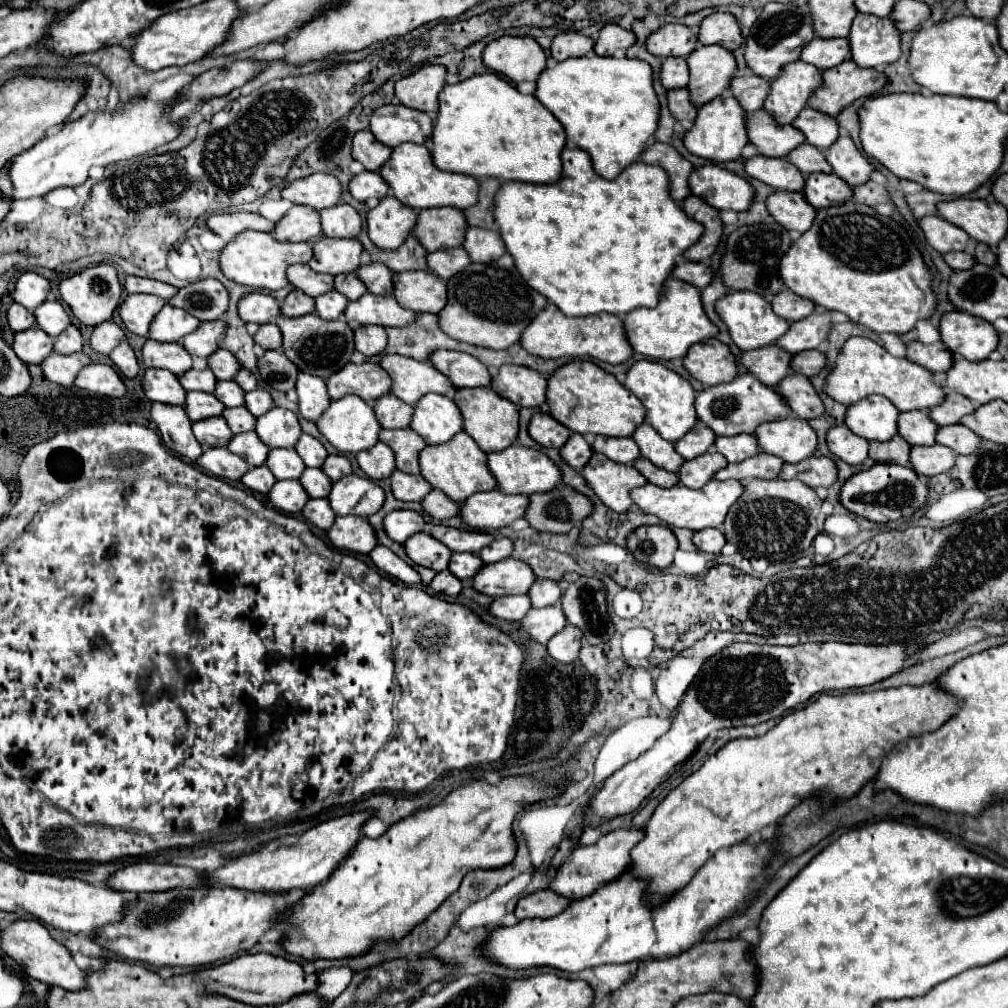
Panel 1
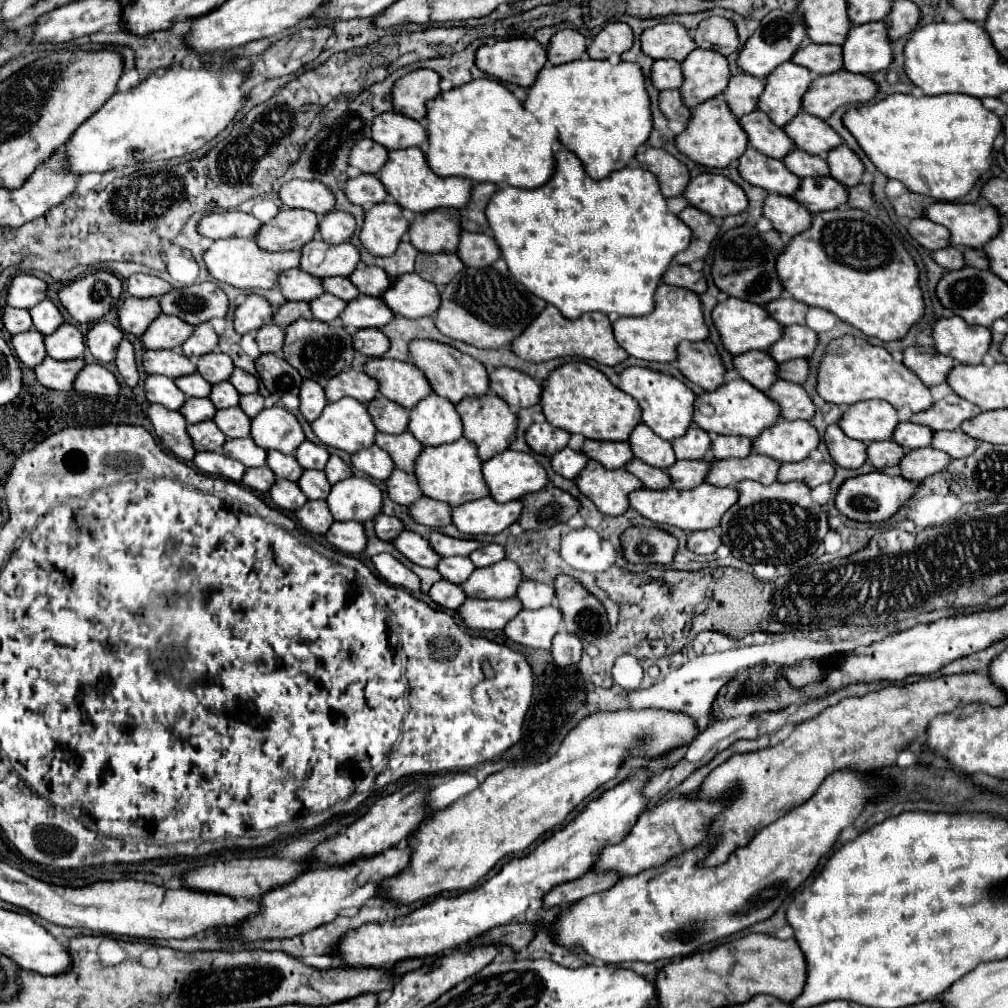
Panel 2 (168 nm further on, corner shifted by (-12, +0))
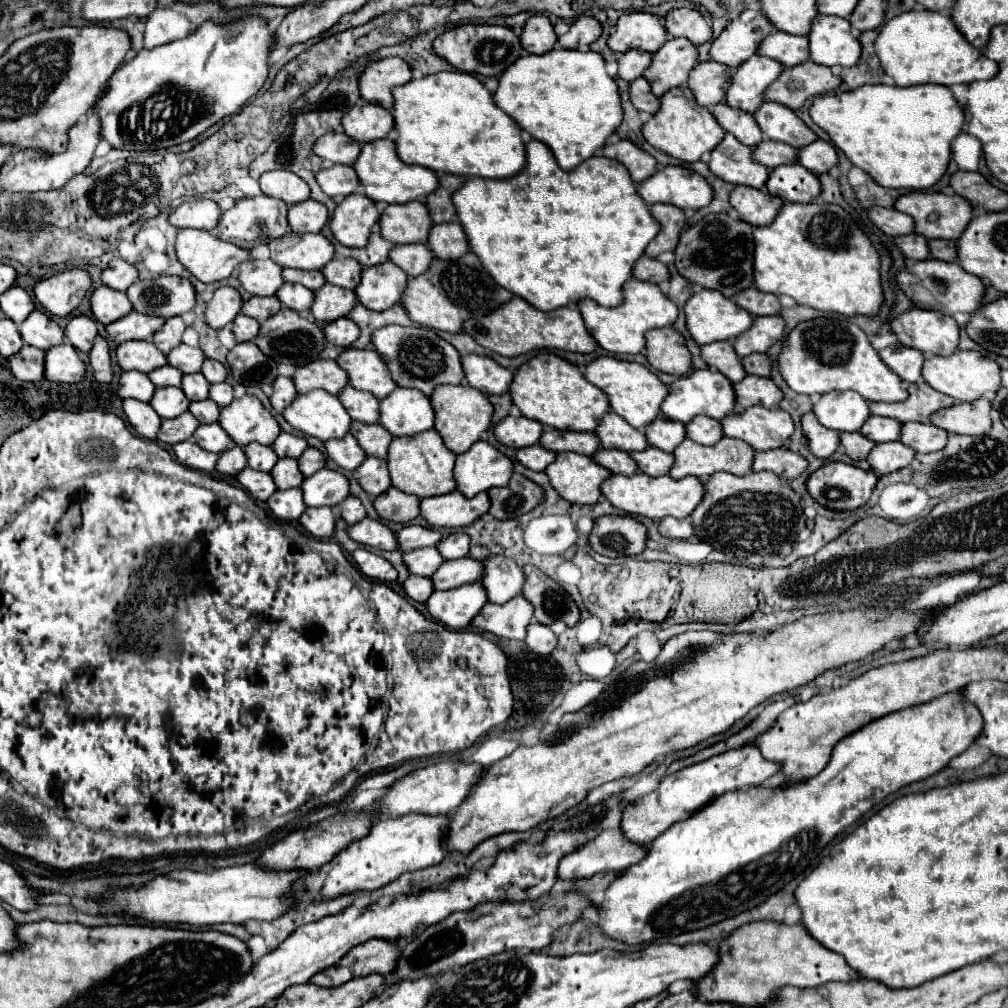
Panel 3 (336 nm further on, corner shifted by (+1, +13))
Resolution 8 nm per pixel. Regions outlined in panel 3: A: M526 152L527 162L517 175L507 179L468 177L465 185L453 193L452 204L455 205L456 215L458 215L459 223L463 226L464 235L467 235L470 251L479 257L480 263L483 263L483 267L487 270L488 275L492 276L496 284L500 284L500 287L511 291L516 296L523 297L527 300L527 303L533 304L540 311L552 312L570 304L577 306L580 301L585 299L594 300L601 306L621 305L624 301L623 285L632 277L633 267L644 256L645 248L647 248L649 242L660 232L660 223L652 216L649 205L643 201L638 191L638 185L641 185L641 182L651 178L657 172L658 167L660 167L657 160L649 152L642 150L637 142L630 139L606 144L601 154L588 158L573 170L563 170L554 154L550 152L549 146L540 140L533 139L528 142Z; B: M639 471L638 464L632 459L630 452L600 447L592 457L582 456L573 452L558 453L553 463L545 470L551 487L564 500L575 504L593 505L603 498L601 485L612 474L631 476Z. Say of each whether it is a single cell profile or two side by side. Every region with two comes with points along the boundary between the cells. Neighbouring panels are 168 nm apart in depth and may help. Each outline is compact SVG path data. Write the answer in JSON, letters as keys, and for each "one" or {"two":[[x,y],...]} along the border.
{"A":{"two":[[601,154],[614,158],[621,163],[627,169],[630,178],[637,185]]},"B":{"two":[[592,457],[597,463],[606,467],[612,473]]}}

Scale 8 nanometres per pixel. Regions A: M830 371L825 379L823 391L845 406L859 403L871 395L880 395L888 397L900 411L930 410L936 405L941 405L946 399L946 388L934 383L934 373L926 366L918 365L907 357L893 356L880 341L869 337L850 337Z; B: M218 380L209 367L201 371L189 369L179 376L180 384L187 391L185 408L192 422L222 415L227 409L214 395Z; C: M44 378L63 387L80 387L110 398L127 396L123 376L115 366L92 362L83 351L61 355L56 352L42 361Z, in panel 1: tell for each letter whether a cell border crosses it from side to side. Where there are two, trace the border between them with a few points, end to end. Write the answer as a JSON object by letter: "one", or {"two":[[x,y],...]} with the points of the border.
{"A":"one","B":{"two":[[187,392],[190,390],[213,392]]},"C":{"two":[[93,362],[90,362],[79,371],[74,379],[75,385]]}}

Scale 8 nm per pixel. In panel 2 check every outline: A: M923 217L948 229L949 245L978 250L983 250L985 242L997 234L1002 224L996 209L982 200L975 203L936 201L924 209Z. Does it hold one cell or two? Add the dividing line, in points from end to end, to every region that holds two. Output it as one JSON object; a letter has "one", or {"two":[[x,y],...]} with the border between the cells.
{"A":"one"}

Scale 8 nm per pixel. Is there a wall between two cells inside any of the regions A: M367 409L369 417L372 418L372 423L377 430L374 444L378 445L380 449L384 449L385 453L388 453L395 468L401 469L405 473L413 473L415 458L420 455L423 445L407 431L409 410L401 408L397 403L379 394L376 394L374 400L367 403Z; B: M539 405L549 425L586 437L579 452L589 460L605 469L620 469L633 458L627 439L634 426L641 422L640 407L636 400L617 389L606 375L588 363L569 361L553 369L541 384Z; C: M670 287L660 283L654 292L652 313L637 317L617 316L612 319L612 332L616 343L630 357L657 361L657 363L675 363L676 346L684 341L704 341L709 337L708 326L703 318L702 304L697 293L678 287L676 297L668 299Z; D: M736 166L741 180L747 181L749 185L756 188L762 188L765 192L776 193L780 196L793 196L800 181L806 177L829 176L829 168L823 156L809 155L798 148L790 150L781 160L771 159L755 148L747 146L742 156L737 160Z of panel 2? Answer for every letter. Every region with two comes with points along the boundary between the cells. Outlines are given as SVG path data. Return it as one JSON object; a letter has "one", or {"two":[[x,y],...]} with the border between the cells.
{"A":{"two":[[406,430],[398,434],[377,432]]},"B":{"two":[[586,440],[589,438],[595,440],[626,441]]},"C":"one","D":{"two":[[781,160],[790,172],[793,172],[801,179]]}}

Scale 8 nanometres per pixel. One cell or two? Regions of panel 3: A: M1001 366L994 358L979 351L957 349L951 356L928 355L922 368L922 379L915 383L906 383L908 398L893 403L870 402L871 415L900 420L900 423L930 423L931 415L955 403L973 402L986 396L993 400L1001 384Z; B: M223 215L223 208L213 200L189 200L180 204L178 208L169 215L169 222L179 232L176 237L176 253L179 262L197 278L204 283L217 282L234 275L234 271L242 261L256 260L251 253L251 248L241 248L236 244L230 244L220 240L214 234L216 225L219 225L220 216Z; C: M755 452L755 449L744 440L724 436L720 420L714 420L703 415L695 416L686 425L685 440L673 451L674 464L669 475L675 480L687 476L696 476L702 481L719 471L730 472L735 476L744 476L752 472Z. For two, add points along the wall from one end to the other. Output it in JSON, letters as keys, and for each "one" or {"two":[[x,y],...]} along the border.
{"A":{"two":[[922,379],[936,390],[949,395],[956,402]]},"B":{"two":[[179,229],[193,227],[210,230],[213,233]]},"C":{"two":[[686,437],[703,445],[714,444],[724,437]]}}

